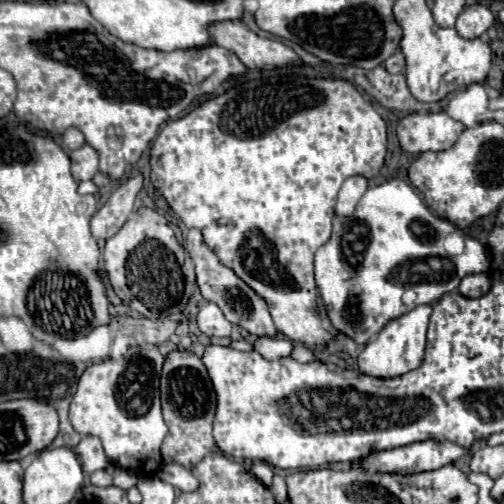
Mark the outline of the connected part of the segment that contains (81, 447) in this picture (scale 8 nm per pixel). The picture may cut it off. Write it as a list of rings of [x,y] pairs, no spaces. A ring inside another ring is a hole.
[[[84,437],[76,447],[74,447],[76,455],[80,455],[80,461],[82,461],[82,467],[84,467],[84,473],[94,473],[98,469],[106,469],[110,467],[110,459],[106,457],[104,449],[102,449],[102,443],[98,437]]]

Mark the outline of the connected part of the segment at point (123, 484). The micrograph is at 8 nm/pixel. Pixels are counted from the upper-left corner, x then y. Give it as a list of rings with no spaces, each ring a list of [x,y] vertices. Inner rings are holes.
[[[116,467],[114,469],[114,485],[120,487],[120,489],[130,489],[134,487],[138,481],[138,475],[128,471],[128,469],[122,469],[122,467]]]

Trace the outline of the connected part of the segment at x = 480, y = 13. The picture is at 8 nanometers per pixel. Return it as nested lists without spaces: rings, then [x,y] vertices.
[[[470,5],[458,15],[456,31],[464,39],[476,39],[482,37],[492,23],[494,23],[494,15],[486,5]]]

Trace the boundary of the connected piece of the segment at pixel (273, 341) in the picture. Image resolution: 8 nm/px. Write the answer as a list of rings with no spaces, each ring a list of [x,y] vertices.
[[[260,337],[254,343],[256,351],[264,357],[264,359],[282,359],[282,357],[290,357],[294,351],[294,343],[290,339],[282,339],[282,337]]]

